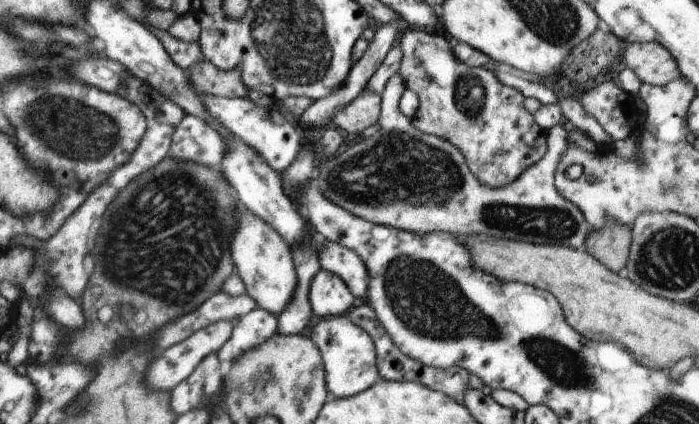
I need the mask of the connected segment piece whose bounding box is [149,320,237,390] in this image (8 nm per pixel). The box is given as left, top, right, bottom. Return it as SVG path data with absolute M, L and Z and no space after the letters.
M221 320L207 328L198 330L190 336L187 340L175 344L171 348L165 350L165 354L161 354L161 360L157 360L157 364L153 364L153 368L149 370L149 382L155 386L155 388L167 388L167 390L173 390L177 384L181 384L185 378L201 364L202 360L205 360L206 356L218 352L221 350L231 336L233 336L233 330L237 322L233 320Z

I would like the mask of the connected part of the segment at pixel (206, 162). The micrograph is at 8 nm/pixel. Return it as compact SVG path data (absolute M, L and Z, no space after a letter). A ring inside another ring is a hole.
M186 114L177 126L167 156L179 162L196 162L217 172L227 156L227 140L205 120Z

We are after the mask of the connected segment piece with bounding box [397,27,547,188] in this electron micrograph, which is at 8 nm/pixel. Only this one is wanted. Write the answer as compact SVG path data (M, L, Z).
M406 27L397 43L402 50L397 74L418 100L412 124L460 149L481 184L489 188L507 186L544 158L547 132L525 112L525 96L519 89L501 84L494 72L485 67L469 68L454 56L449 43L434 32L428 34Z

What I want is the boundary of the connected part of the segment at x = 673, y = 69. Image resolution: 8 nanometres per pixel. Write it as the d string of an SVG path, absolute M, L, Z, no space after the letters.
M656 42L629 43L623 50L623 62L641 83L665 86L680 76L672 53Z

